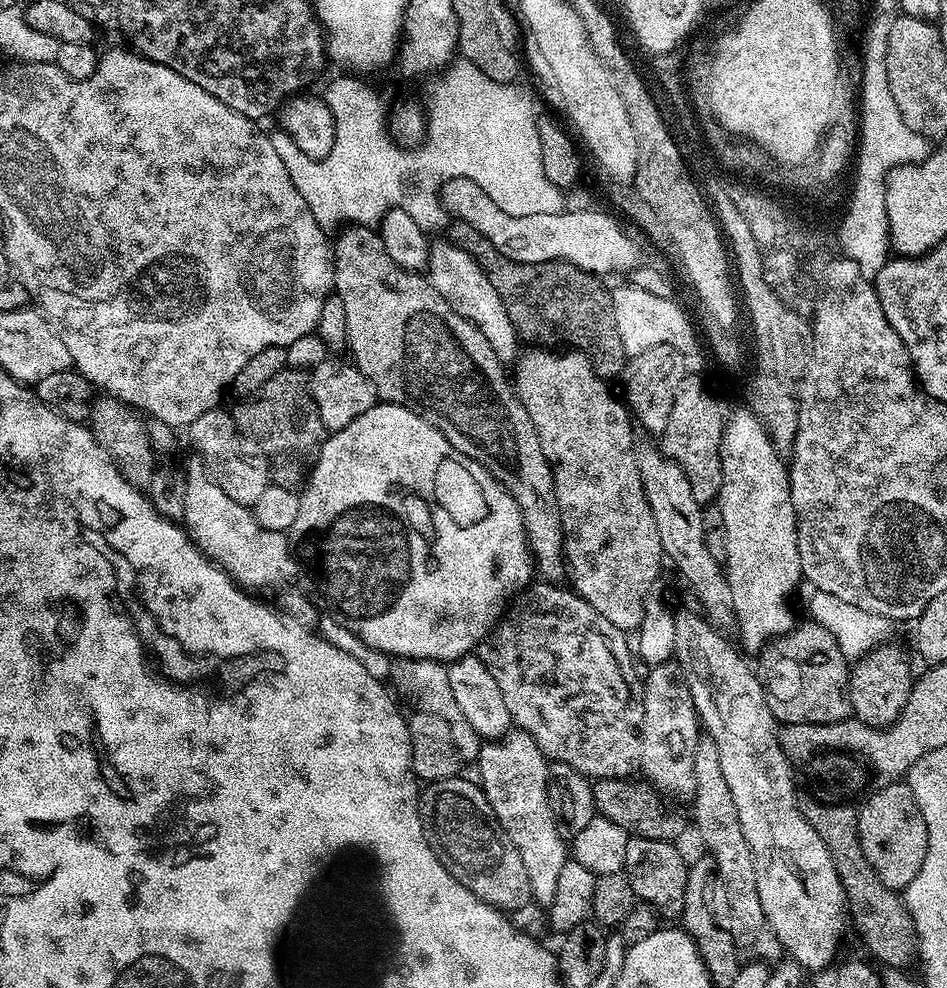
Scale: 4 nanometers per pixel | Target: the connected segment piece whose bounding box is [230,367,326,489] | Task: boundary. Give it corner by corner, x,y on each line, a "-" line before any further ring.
286,367
274,374
255,396
236,403
240,404
230,408
234,422
245,437
260,445
260,451
268,459
271,483
299,489
316,464
326,439
326,429
312,397
309,377
299,368

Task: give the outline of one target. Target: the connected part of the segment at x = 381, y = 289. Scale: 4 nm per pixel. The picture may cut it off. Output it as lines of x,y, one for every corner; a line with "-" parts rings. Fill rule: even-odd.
348,226
343,231
345,232
337,240
335,237
334,240
334,259
336,261
334,292
335,295
342,298
342,306
346,306
346,334
348,335
346,348
352,351
351,363
355,364
358,370
362,370
362,374
366,374
366,378
370,378
377,397
383,403
408,408
414,414
418,414
418,418
430,422
430,426
434,426
434,430
441,432
450,442
450,446
454,446
454,450
458,450
466,458
470,458
473,464
481,464
496,479
496,483
508,489
509,494
516,500
524,519
524,533
528,535
528,549
532,551
532,558
539,575
541,572
544,575
541,577
548,582
559,581
561,579
559,576
565,575
566,572
564,527
558,510
558,498
554,494
552,465
546,462
546,454
542,454
542,442
538,442
538,430
534,430
534,422
530,422
530,414
526,414
526,406
522,406
522,402
517,398
509,373
508,376
504,373
507,372
505,365
501,364
499,358
494,354
494,350
490,350
490,342
486,342
486,338
482,338
482,330
478,330
478,326
474,326
469,320
462,318
462,314
455,312
441,298
438,290
432,288
427,275
420,273
419,276
416,272
407,272
400,265
403,263
397,262
386,254
384,243
380,240
379,231
375,227

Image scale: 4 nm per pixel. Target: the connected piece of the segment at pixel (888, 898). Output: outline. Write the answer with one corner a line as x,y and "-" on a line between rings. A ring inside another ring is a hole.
811,794
801,795
799,801
806,822
818,830
818,838
822,838
822,842
826,842
826,850
830,850
834,870
838,870
844,891
847,915
851,923
852,920
856,923
865,946
877,956
875,959
881,965
884,963
888,968
904,970
909,967
907,964
917,963
918,941
912,915
908,913
901,893
895,888
887,888
882,878
874,874
874,866
866,862
866,854
862,854
862,842
858,838
857,809
848,802
825,802

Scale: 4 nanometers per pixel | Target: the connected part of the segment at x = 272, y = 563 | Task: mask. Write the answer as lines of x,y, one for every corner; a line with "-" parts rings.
195,454
189,456
183,486
186,510
182,524
194,543
245,590
260,594
263,588
280,588
290,583
296,576
298,561
289,537
278,530
258,526
251,507
234,502
222,486
213,482
204,461

